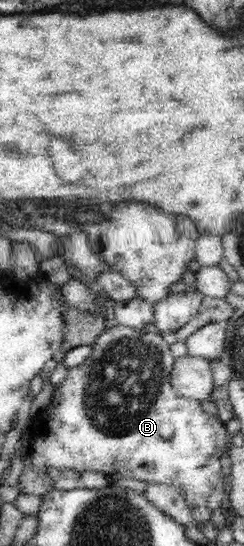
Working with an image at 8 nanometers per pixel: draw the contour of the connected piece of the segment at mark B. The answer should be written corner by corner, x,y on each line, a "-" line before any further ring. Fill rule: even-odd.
116,320
114,327
107,331
102,331
92,344
92,350
90,356
84,359
82,364
77,367
67,368
66,378
54,389
53,396
50,403
43,410
41,417
44,418
44,422
41,430
32,437
32,462
36,468
58,468
58,470
64,470
64,468
74,468
78,472
112,472
118,468
118,473
115,475
124,478
134,478
134,480
143,481
147,484
162,484
172,486
184,495
187,500
188,507
193,511
191,519
198,523
199,528
202,530
202,526
205,522
209,522
213,511
222,507
222,502
226,498
226,490
224,490
224,478
222,471
222,454
227,454
226,449
226,425
215,416
209,415
200,402
188,400
184,397
180,397
176,393
176,389
172,387
170,383
170,374
175,362
175,355
171,351
172,342
170,339
160,335
160,333
140,332
138,329
126,327
120,324

